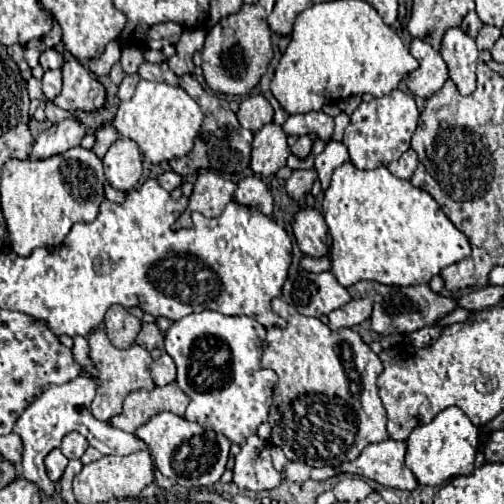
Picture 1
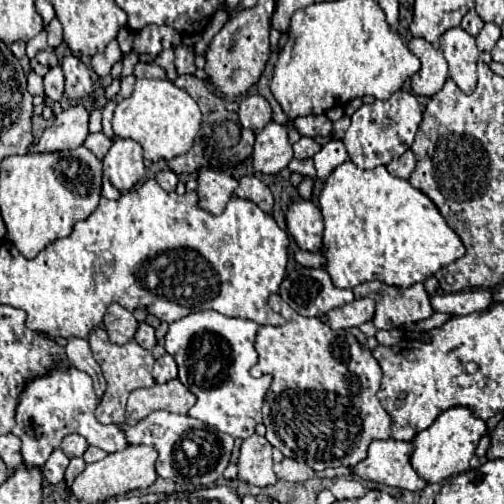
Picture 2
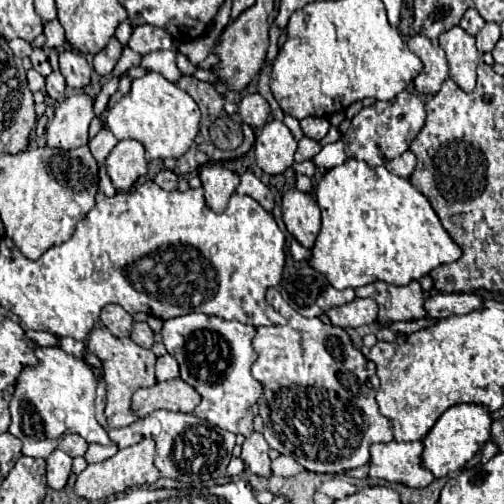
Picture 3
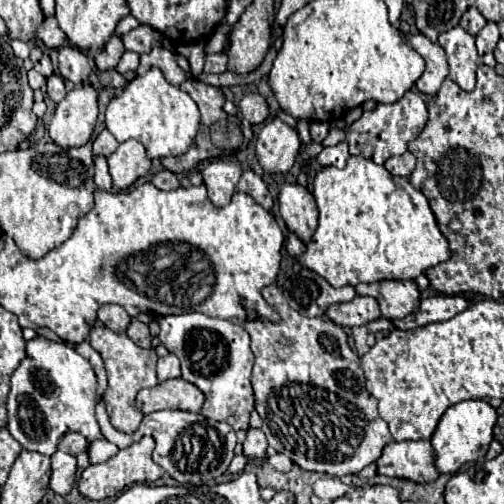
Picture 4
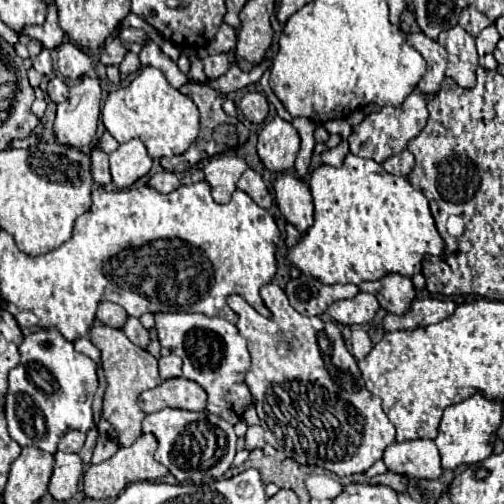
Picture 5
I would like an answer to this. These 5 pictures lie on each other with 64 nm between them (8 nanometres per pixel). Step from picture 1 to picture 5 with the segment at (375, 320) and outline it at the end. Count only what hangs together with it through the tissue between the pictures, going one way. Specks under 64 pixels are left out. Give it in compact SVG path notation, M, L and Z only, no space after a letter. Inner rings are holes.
M388 274L374 282L362 282L358 288L374 294L380 306L392 314L404 314L416 296L412 280L400 274Z

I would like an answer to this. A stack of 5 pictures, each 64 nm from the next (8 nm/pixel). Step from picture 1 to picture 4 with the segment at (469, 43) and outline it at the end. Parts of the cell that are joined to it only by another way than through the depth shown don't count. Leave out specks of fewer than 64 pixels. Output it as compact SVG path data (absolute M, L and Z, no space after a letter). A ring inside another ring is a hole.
M460 26L440 34L440 46L446 50L450 78L464 90L472 90L476 86L476 68L478 68L478 52L474 44L474 36L462 30Z

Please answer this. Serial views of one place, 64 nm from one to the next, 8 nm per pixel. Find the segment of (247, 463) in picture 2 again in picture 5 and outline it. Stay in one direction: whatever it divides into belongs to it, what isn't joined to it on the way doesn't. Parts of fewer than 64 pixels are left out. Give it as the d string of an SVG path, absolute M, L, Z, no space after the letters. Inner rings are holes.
M248 426L246 432L246 450L254 450L254 448L262 448L264 442L264 430L260 426Z

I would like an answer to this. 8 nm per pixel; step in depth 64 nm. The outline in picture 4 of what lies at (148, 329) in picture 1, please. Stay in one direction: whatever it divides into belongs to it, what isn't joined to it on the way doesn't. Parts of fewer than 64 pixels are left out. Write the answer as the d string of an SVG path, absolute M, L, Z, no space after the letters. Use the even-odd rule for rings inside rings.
M132 318L126 334L128 334L128 338L130 338L134 344L138 344L140 348L150 348L150 340L152 340L152 338L150 338L148 326L142 324L142 322L138 322L136 318Z

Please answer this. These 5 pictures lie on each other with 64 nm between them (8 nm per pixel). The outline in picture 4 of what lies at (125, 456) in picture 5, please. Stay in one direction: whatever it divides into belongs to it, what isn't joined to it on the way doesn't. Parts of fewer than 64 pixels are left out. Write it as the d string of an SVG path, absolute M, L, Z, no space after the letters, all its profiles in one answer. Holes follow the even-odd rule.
M142 436L142 440L134 442L128 448L122 448L110 460L106 460L102 464L88 466L80 476L82 496L86 496L90 500L106 500L106 498L114 498L114 494L122 492L126 486L132 486L132 484L138 484L138 482L148 482L148 484L156 482L158 478L164 476L164 470L152 460L152 450L154 450L152 436Z

